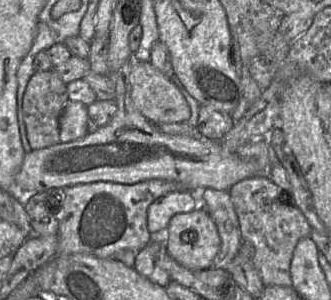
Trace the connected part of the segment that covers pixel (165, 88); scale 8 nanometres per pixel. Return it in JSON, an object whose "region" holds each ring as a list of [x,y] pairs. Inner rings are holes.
{"region":[[[150,61],[133,62],[130,73],[130,96],[135,108],[149,122],[184,123],[190,118],[190,107],[177,85]]]}

